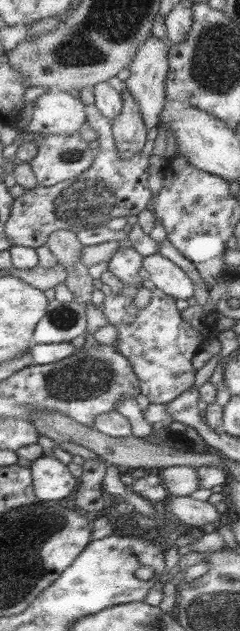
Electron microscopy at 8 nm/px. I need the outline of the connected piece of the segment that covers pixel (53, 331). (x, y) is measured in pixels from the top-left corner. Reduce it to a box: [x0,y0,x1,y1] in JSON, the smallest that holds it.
[33,299,86,344]

